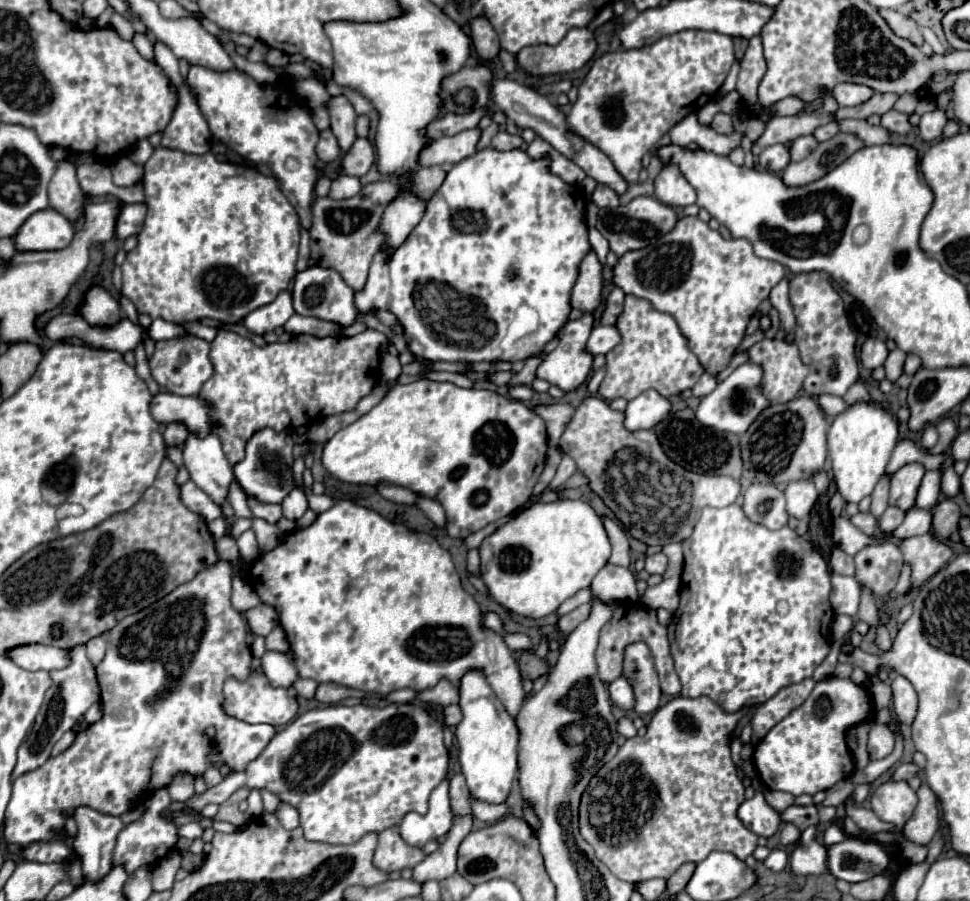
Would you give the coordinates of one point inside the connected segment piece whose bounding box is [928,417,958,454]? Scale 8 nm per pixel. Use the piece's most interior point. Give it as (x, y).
(947, 431)

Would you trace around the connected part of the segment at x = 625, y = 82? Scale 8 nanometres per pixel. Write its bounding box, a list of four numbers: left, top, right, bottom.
[567,30,733,184]

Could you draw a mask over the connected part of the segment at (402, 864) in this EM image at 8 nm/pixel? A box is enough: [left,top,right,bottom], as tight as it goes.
[373,826,423,874]

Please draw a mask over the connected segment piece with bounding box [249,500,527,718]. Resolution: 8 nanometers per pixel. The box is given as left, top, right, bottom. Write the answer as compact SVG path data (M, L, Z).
M339 500L333 508L329 508L323 514L319 514L317 520L311 526L307 526L303 530L297 530L293 534L285 534L285 538L281 540L281 544L277 548L273 548L271 552L267 552L267 554L257 558L257 562L251 566L249 574L251 574L251 586L257 590L259 598L265 604L273 604L279 610L279 624L285 630L287 640L291 644L291 650L297 656L295 662L293 662L293 660L287 658L285 653L266 651L263 658L261 658L261 662L263 662L261 666L263 666L265 676L269 678L271 686L291 688L295 678L297 678L297 674L301 674L303 678L311 678L315 682L325 682L325 684L333 682L333 684L355 688L355 690L361 690L361 692L375 692L375 690L379 690L383 686L383 694L389 694L389 692L401 690L401 688L425 690L425 688L435 686L441 678L447 678L447 680L451 680L457 686L459 678L467 670L481 668L487 674L489 686L493 688L495 696L503 702L503 706L511 714L511 718L515 718L515 714L519 714L527 694L523 692L523 678L519 674L515 658L511 656L513 652L507 648L507 644L503 642L503 638L499 634L495 634L491 630L481 630L481 626L479 626L481 610L479 610L477 602L465 590L461 592L461 580L459 580L459 574L457 574L455 564L451 560L451 554L445 548L441 548L433 536L423 534L423 532L411 532L411 530L407 530L407 526L389 522L389 520L385 520L383 516L379 516L373 510L357 506L357 504L349 502L349 500Z

